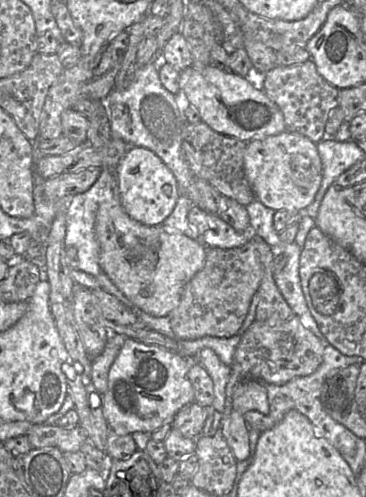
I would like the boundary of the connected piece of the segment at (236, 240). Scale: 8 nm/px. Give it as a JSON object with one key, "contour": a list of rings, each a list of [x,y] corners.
{"contour":[[[207,214],[208,229],[201,235],[207,248],[233,249],[249,240],[248,233],[239,233],[217,214]]]}

